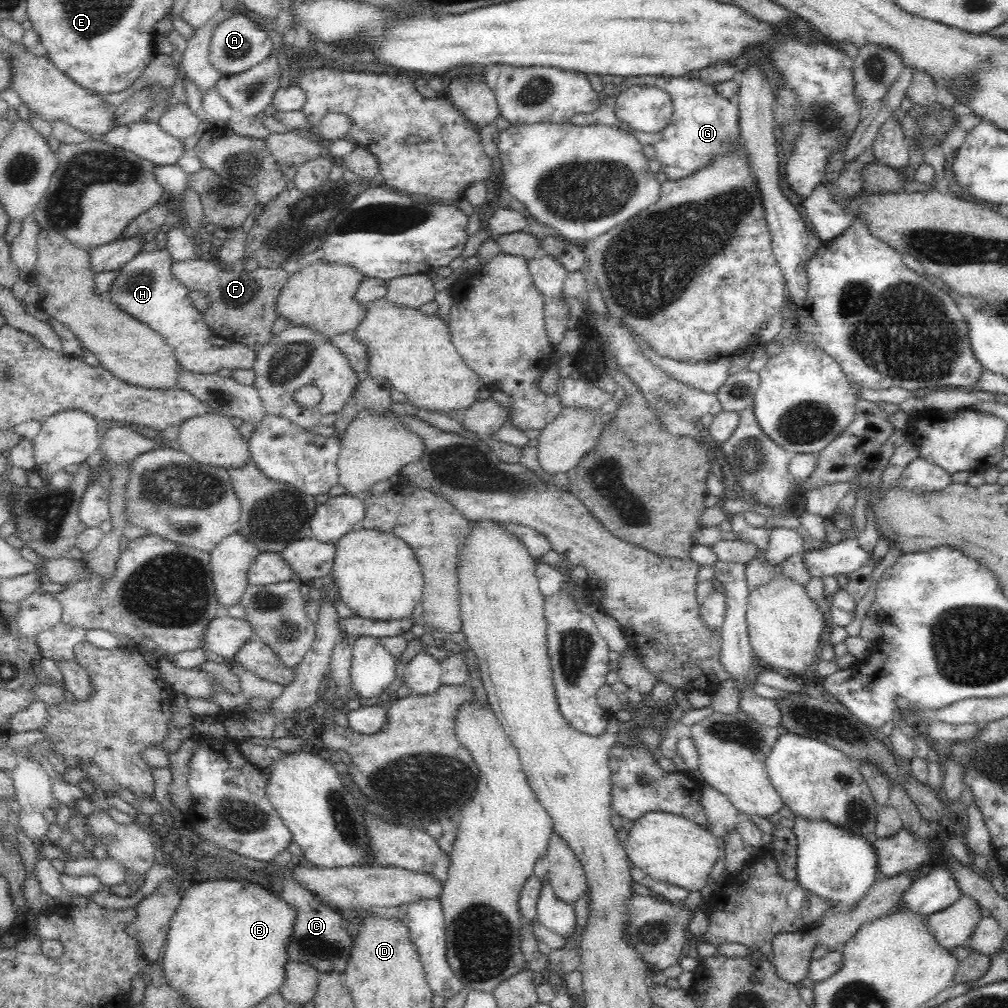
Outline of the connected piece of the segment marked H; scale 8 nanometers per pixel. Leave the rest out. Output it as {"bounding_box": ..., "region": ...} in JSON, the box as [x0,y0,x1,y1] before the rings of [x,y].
{"bounding_box":[106,249,256,373],"region":[[[154,249],[152,252],[140,251],[135,254],[122,268],[119,268],[106,295],[109,301],[118,310],[127,312],[132,319],[148,326],[154,332],[164,337],[166,344],[174,349],[174,355],[178,357],[183,370],[194,373],[215,373],[219,368],[228,369],[250,369],[255,361],[256,350],[248,348],[239,341],[230,341],[225,346],[217,347],[208,343],[212,335],[211,329],[204,323],[203,315],[198,312],[188,300],[187,287],[179,280],[176,280],[170,272],[173,260],[170,254],[162,250]]]}

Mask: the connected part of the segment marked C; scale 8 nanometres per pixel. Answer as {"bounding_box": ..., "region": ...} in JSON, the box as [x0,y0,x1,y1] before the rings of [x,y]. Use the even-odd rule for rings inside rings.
{"bounding_box":[279,875,354,974],"region":[[[285,875],[283,884],[279,898],[289,904],[295,912],[292,928],[285,944],[287,962],[307,964],[317,970],[319,974],[326,974],[326,972],[343,974],[346,972],[348,960],[350,960],[352,948],[354,948],[354,938],[343,927],[345,920],[342,918],[342,912],[328,907],[316,895]]]}

